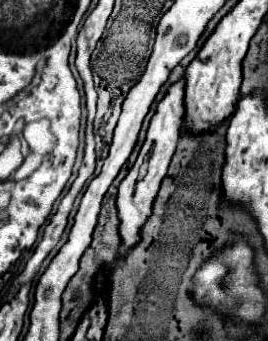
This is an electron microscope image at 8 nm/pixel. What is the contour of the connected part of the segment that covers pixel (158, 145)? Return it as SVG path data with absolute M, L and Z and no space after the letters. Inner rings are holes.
M181 79L169 87L167 95L157 105L157 113L151 119L147 139L139 151L139 157L137 157L135 165L129 169L127 177L119 185L119 193L117 193L119 237L121 237L119 249L129 249L129 245L137 245L137 241L141 239L141 237L137 237L137 233L141 231L141 225L145 225L145 221L151 217L151 209L153 209L157 191L161 187L161 181L167 175L169 161L171 161L175 147L177 147L177 141L181 137L183 115L185 115L185 107L183 107L183 79Z

